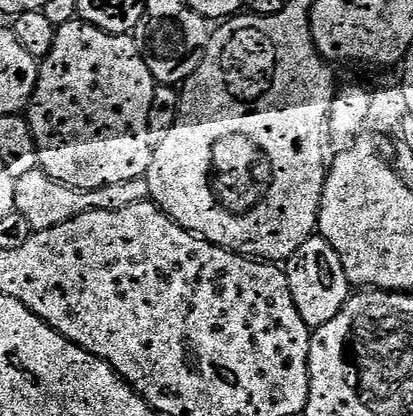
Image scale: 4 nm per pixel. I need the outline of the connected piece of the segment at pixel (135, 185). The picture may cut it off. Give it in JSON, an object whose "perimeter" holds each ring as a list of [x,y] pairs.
{"perimeter":[[[39,166],[30,170],[30,174],[16,177],[16,211],[30,222],[33,233],[50,230],[78,214],[86,214],[94,210],[122,210],[126,206],[134,206],[147,199],[149,199],[148,182],[142,176],[130,182],[118,182],[114,186],[89,192],[58,183],[54,178],[47,176]]]}

